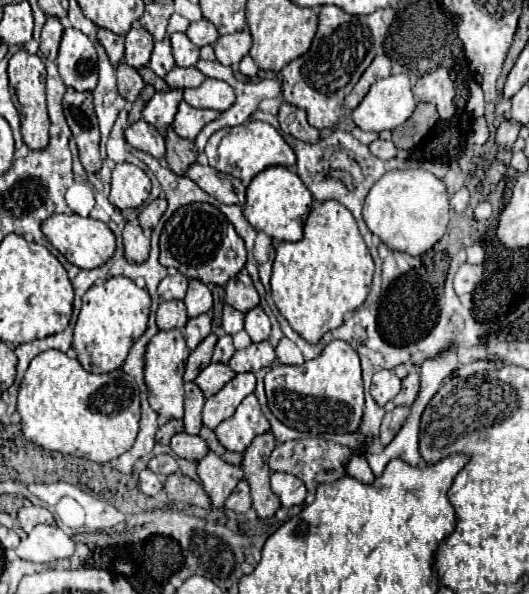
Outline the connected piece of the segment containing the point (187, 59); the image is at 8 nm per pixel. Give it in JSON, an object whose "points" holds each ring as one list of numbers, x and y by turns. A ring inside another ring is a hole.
{"points":[[173,33,171,47,173,47,175,63,179,67,193,67,199,61,199,47,193,45,185,33]]}

